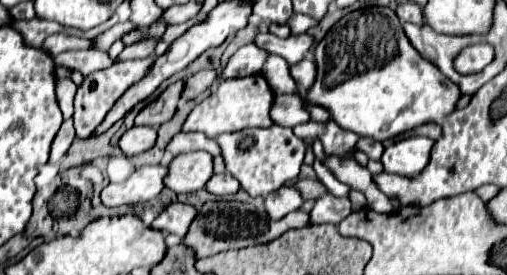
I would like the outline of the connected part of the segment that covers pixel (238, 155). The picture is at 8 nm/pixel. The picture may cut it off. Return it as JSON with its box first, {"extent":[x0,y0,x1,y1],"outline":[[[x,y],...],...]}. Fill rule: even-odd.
{"extent":[217,127,305,197],"outline":[[[259,127],[259,129],[243,129],[235,133],[223,133],[217,137],[217,143],[223,149],[223,159],[227,171],[241,183],[241,187],[257,197],[267,195],[279,189],[285,183],[291,183],[299,175],[299,167],[305,157],[305,143],[295,137],[289,127]]]}

